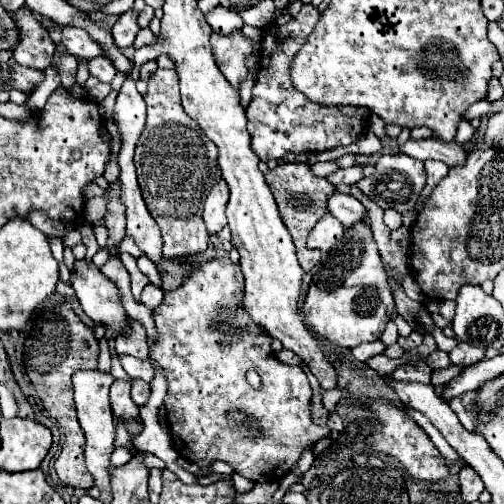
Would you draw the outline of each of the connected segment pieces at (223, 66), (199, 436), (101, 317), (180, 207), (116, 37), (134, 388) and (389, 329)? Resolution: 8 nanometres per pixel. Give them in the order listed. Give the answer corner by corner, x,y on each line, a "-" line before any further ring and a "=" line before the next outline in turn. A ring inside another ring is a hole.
239,28
227,36
211,34
211,50
223,76
235,90
239,90
239,82
247,76
245,60
251,54
257,54
257,44
247,36
243,36
=
229,256
213,258
193,268
177,290
165,292
163,302
153,310
157,338
149,348
149,358
161,364
169,382
163,406
167,408
167,426
173,446
181,458
199,468
207,468
211,462
221,460
253,482
279,482
283,474
295,466
301,450
315,440
329,436
329,428
313,424
309,416
311,386
305,372
301,368
289,368
275,358
275,352
271,350
273,338
263,326
255,324
243,308
243,274
239,268
241,266
233,264
-
247,370
255,370
261,376
261,388
255,390
247,384
-
231,410
247,414
251,422
235,422
229,416
=
75,260
71,272
71,286
79,298
85,314
115,334
127,330
127,314
123,310
117,286
101,274
93,262
=
157,68
149,78
149,90
143,96
147,102
147,124
135,148
137,178
149,214
161,228
163,256
175,258
199,254
207,248
209,232
203,226
203,202
211,188
221,180
217,168
217,148
203,136
199,124
181,108
179,78
173,70
=
127,10
125,14
121,14
119,20
115,22
115,26
111,28
113,42
117,48
129,48
137,36
137,32
139,32
139,26
137,26
135,10
=
131,380
131,398
137,406
143,406
149,398
149,384
143,380
=
393,319
390,320
386,326
386,329
384,330
380,340
384,344
388,344
388,346
397,343
397,339
399,337
399,334
397,332
396,324
393,322

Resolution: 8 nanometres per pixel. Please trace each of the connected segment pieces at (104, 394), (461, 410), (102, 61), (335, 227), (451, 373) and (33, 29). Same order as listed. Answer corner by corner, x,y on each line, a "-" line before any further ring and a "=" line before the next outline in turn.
79,370
73,374
73,392
75,392
75,406
77,406
77,418
85,432
85,466
95,478
95,486
103,494
111,494
109,486
109,468
111,468
111,452
113,452
113,440
115,440
115,424
113,414
109,406
109,388
115,382
111,374
99,372
99,370
=
467,392
467,394
461,394
457,398
451,398
451,402
447,402
453,412
459,416
461,424
465,430
469,432
475,432
477,430
477,422
475,422
475,412
477,412
477,394
475,392
=
95,58
95,62
89,62
89,70
95,78
99,78
101,82
111,82
117,74
117,68
113,66
113,62
109,58
=
327,214
327,216
321,218
321,220
315,224
315,228
309,232
307,248
327,252
327,250
343,236
343,232
345,232
343,224
339,224
337,218
331,218
331,214
=
451,364
449,368
442,370
434,370
431,376
431,384
434,385
434,387
438,385
447,384
453,378
458,376
461,373
461,370
463,370
463,368
464,366
457,366
=
25,6
11,14
19,28
19,42
13,48
13,58
21,66
31,66
37,70
45,70
51,66
55,42
51,42
49,32
41,26
41,22
33,16

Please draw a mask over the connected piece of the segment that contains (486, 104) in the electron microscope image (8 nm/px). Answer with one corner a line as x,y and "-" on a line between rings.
481,100
481,102
475,102
475,104
471,104
471,106
465,110
463,118
467,118
467,120
481,118
481,116
487,116
487,114
491,114
491,110
493,110
493,102
489,102
489,100

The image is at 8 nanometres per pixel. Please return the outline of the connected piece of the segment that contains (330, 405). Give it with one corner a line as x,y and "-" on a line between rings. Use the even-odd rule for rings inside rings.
335,387
333,390
325,391
321,389
322,402
324,407
329,411
335,411
335,406
339,402
342,393
338,387

